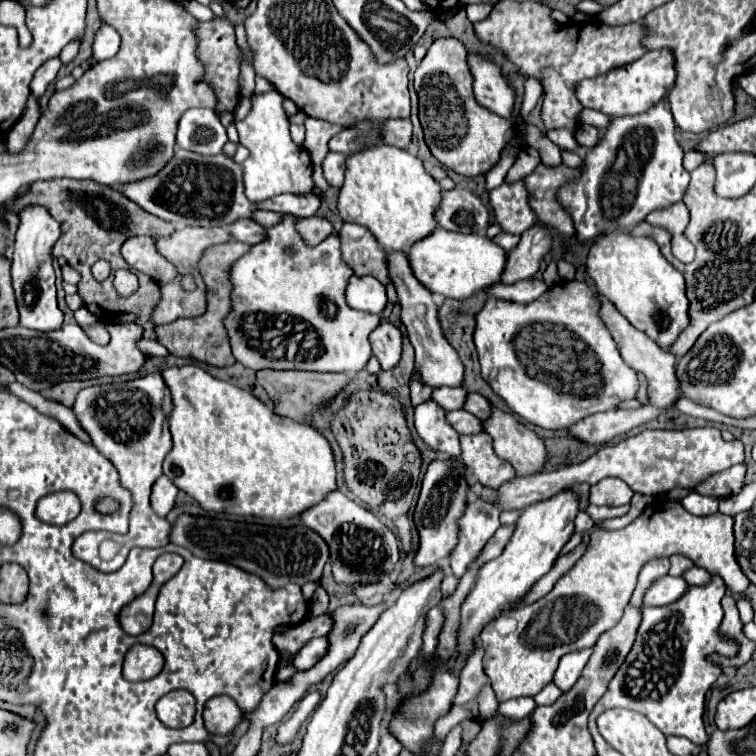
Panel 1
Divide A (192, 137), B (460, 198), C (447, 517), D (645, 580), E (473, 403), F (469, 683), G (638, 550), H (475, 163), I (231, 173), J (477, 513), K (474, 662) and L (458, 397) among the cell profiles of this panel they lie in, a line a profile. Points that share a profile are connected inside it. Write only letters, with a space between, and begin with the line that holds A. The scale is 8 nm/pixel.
A
B
C
D
E
F K
G
H
I
J
L

